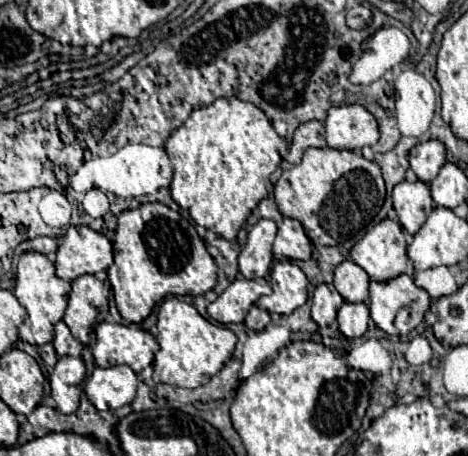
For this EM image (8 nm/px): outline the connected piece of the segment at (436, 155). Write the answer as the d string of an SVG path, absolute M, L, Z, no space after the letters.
M427 140L419 142L417 146L411 148L409 152L409 162L411 168L415 170L417 178L423 182L431 182L439 168L445 164L445 148L441 140Z

